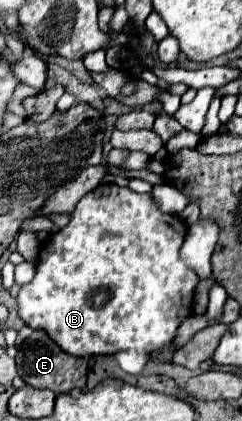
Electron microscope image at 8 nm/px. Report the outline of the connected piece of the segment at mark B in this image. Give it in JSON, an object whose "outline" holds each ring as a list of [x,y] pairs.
{"outline":[[[116,184],[98,186],[86,194],[72,220],[40,250],[36,276],[18,294],[18,314],[34,330],[44,330],[64,352],[72,356],[116,354],[122,350],[154,352],[172,342],[178,326],[192,312],[192,298],[198,276],[182,264],[178,250],[186,226],[180,218],[156,208],[148,194],[132,192]]]}

